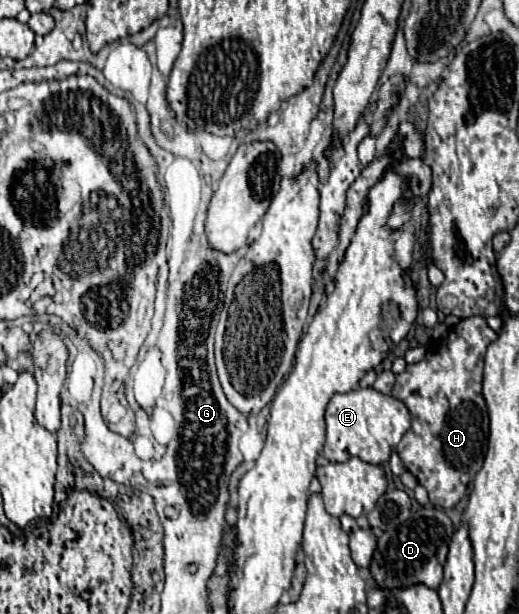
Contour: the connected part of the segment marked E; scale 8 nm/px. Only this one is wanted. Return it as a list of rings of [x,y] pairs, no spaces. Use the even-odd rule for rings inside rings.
[[[354,389],[348,393],[336,393],[326,407],[326,443],[324,457],[332,463],[342,463],[352,457],[360,457],[366,463],[382,465],[390,459],[390,453],[400,443],[402,435],[410,429],[410,413],[406,405],[376,389]]]

